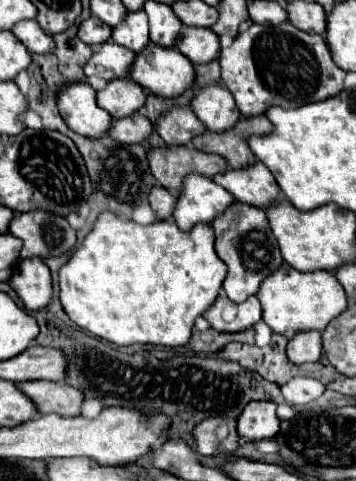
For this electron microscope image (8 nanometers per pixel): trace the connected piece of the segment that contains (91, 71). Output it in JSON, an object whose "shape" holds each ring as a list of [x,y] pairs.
{"shape":[[[112,40],[104,42],[104,46],[94,48],[94,56],[84,66],[84,74],[98,76],[106,82],[114,78],[128,78],[134,56],[136,54],[132,50],[126,50],[124,46],[118,46]]]}

